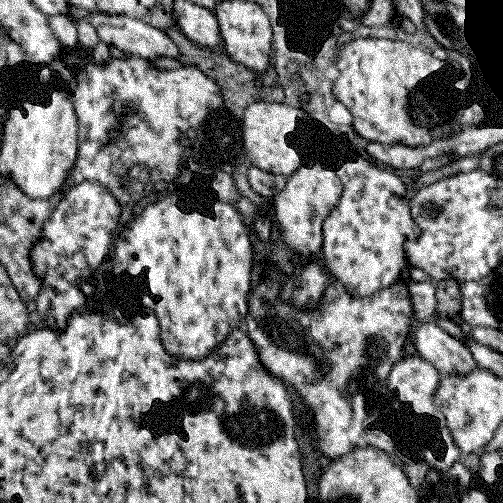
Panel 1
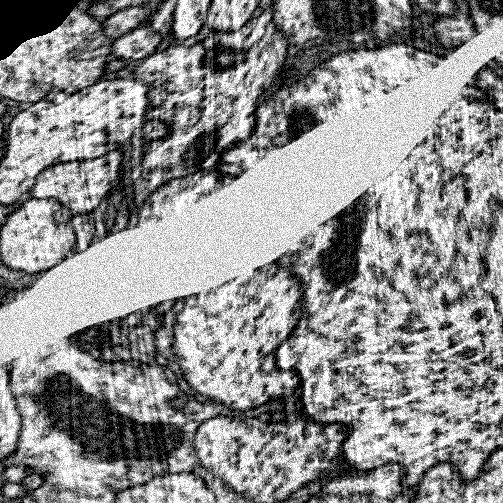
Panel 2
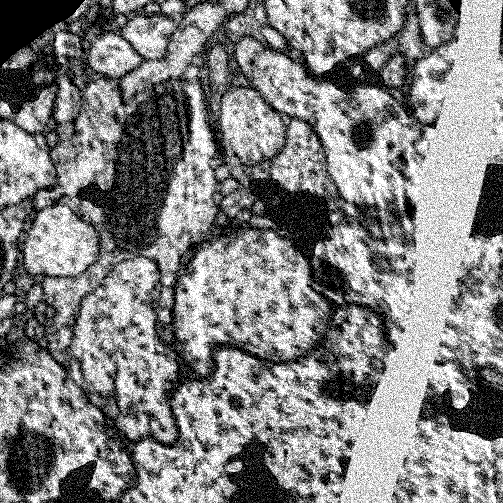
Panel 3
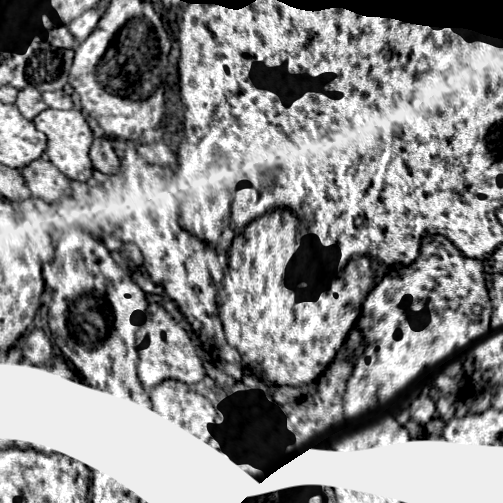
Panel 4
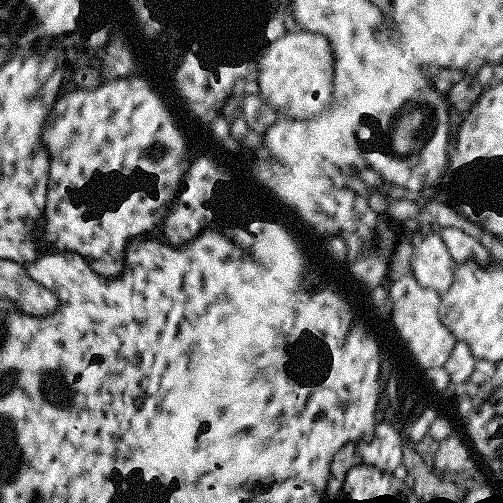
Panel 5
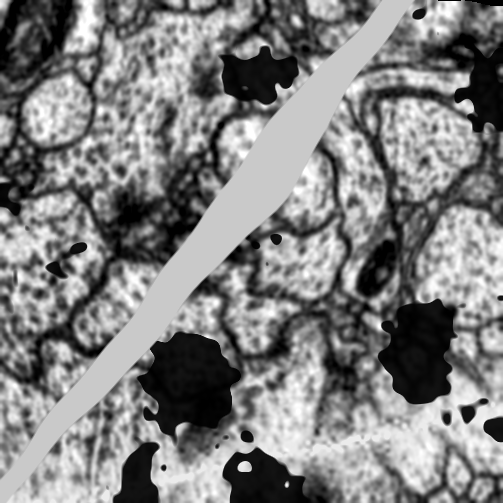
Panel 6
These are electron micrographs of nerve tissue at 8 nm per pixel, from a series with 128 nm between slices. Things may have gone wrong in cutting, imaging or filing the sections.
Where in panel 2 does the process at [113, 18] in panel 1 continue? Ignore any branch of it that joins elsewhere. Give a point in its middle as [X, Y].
[1, 424]

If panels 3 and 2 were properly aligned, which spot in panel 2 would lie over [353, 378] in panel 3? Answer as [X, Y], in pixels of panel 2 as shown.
[332, 241]

